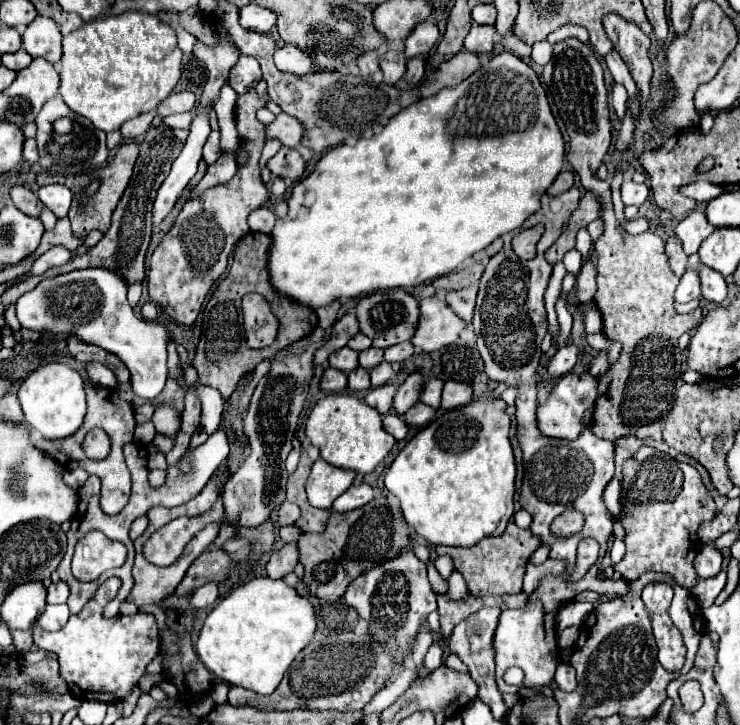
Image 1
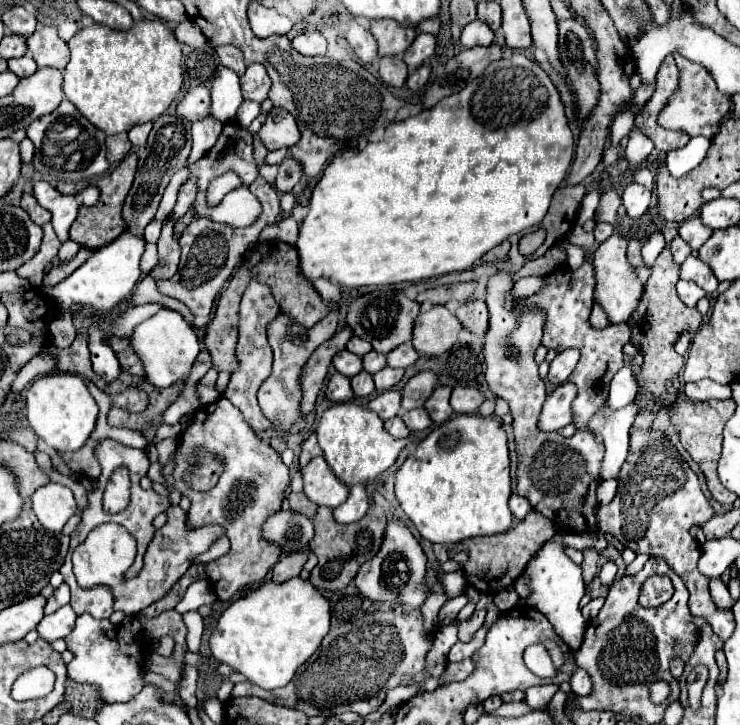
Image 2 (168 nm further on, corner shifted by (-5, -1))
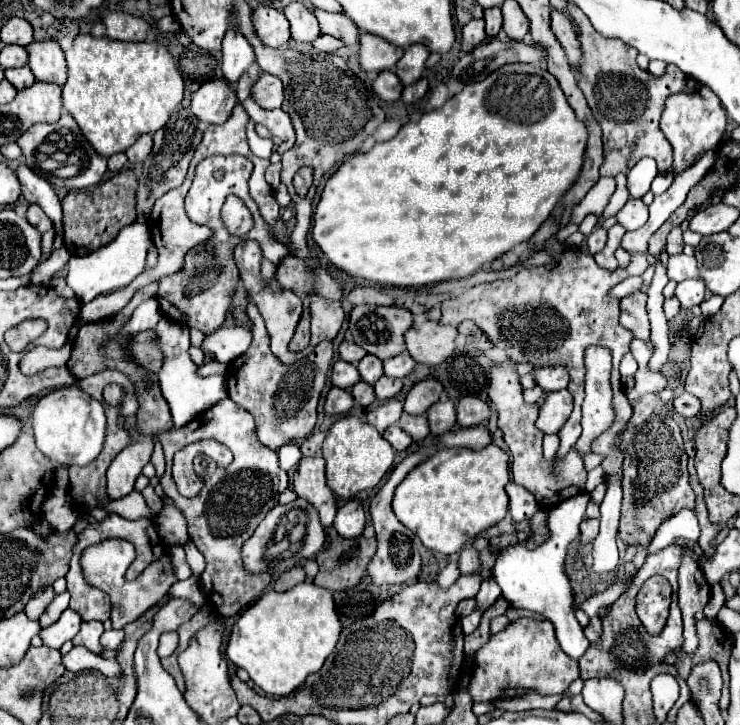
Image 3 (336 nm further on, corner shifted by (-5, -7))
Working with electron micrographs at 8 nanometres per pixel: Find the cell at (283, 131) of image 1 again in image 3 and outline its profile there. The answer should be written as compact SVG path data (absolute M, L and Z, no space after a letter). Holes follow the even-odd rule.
M250 98L244 100L244 102L238 102L238 104L246 108L248 116L256 124L262 124L270 130L272 138L278 142L278 148L276 148L278 154L284 154L286 150L290 150L290 146L294 146L296 134L294 134L290 116L284 110L264 110L258 104L254 104L254 100L250 100Z

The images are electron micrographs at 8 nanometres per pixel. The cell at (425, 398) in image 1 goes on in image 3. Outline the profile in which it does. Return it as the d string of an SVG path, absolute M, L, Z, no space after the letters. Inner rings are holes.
M440 398L436 404L432 404L432 408L426 412L426 416L428 416L428 422L430 422L430 432L434 436L446 434L456 424L454 402L450 398Z

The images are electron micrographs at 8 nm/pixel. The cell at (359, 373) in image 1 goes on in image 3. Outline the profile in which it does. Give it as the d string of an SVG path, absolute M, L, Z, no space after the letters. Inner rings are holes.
M360 380L358 384L352 386L352 396L354 400L360 404L360 406L370 406L374 400L376 400L376 394L374 394L374 388L370 384L366 384L364 380Z

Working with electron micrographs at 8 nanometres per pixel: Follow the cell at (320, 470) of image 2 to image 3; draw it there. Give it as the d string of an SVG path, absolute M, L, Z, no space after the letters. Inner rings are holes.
M302 458L294 476L294 490L300 498L306 498L318 512L324 528L332 526L336 516L336 496L326 484L324 458Z

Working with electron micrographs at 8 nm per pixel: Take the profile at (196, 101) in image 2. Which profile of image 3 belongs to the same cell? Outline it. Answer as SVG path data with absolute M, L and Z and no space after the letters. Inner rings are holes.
M212 80L202 84L190 102L192 114L206 124L224 124L236 104L234 90L224 80Z

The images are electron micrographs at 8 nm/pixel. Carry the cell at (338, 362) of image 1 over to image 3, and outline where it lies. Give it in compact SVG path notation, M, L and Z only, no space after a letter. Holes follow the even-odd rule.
M338 360L332 366L332 384L334 386L344 388L344 390L350 390L358 380L360 380L360 372L358 372L358 368L354 364L344 362L344 360Z

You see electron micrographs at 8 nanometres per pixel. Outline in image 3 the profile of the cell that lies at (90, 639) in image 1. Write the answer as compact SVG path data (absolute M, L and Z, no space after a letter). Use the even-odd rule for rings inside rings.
M92 620L92 622L82 622L82 628L80 628L80 632L74 636L72 644L74 644L74 646L84 646L84 648L88 648L88 650L94 652L94 654L102 654L102 652L104 652L104 648L100 646L100 636L102 636L102 632L104 632L102 622L96 622L96 620Z

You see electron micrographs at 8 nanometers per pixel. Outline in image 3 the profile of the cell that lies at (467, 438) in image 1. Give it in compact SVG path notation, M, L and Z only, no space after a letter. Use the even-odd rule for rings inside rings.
M488 444L484 450L474 452L470 448L440 448L434 456L426 458L422 464L410 470L404 482L396 488L394 494L394 514L398 520L408 526L420 542L436 552L454 554L466 542L474 540L490 526L496 526L508 512L508 495L506 484L510 482L508 476L508 454L498 448L496 444Z

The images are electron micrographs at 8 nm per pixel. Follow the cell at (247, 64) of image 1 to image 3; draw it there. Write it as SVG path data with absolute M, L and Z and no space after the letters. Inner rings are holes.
M262 72L258 84L254 84L254 88L250 90L250 98L254 98L254 102L262 108L280 108L284 100L282 82L276 76Z

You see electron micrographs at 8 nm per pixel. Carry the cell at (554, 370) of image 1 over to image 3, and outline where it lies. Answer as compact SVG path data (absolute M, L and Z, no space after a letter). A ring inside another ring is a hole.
M550 366L550 368L536 368L534 370L536 384L544 388L544 392L552 390L564 390L568 386L568 376L566 368L562 366Z

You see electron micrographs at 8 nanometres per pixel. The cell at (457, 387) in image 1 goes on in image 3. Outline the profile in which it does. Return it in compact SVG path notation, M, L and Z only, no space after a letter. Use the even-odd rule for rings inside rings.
M464 396L460 398L458 406L456 406L456 412L458 412L458 424L468 428L468 426L478 426L478 424L484 424L490 416L490 408L484 400L476 398L476 396Z

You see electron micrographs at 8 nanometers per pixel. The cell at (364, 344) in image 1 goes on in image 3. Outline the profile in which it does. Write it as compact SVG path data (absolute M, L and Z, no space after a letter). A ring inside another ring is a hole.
M342 342L340 344L340 358L350 362L350 364L358 364L358 360L362 360L362 356L366 356L366 350L360 348L358 344L350 344L350 342Z

